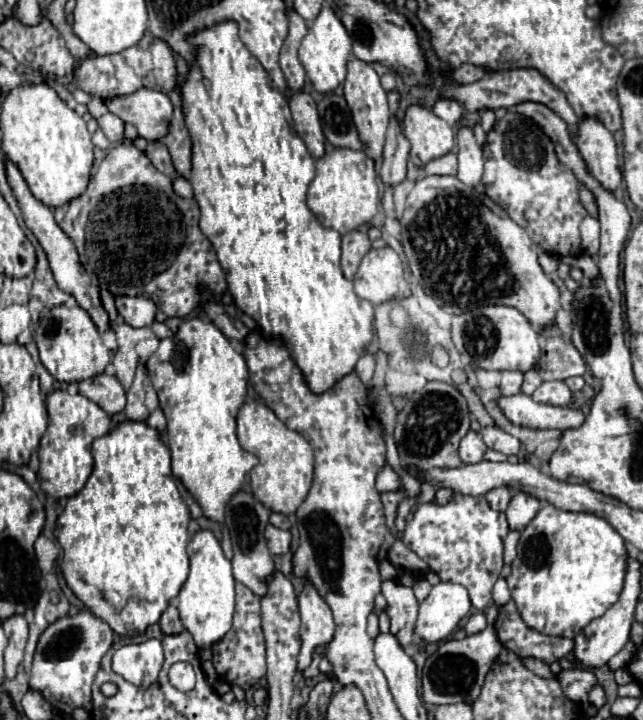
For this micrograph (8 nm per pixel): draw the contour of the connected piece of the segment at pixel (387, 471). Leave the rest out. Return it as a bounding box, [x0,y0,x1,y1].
[376,462,402,492]

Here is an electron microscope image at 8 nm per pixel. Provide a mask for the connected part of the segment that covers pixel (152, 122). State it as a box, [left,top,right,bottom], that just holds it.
[106,88,172,140]

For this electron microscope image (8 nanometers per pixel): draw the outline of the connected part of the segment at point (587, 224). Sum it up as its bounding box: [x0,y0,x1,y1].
[580,216,600,256]

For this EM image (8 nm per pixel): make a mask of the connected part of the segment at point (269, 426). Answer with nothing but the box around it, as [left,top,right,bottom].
[238,402,314,514]

